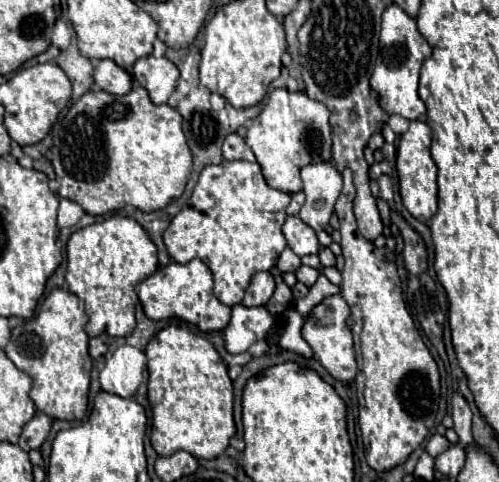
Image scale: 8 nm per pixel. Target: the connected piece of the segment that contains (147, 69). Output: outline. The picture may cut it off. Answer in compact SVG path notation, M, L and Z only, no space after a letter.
M143 57L133 65L133 79L147 89L155 105L167 103L177 87L179 69L165 57Z

